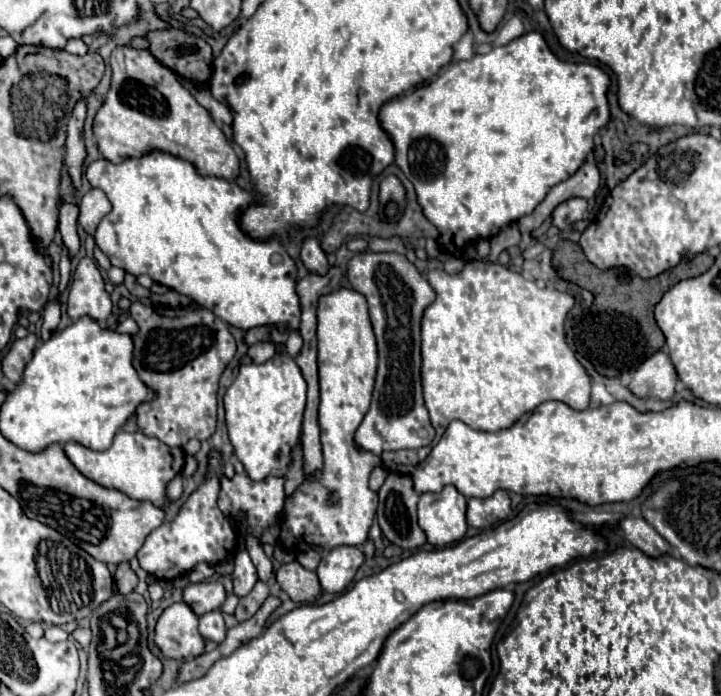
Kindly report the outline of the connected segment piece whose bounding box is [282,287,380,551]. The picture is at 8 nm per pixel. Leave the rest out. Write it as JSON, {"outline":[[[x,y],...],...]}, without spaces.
{"outline":[[[350,287],[336,289],[324,297],[320,297],[318,305],[318,369],[320,369],[320,441],[324,451],[324,469],[316,475],[314,481],[304,481],[292,499],[286,499],[284,519],[282,519],[282,543],[286,549],[304,549],[304,545],[312,545],[312,549],[334,549],[338,545],[362,545],[368,539],[368,531],[374,519],[374,511],[378,505],[378,495],[370,491],[368,477],[374,465],[380,461],[374,453],[364,453],[354,447],[354,431],[364,419],[376,377],[376,339],[372,333],[366,297]]]}

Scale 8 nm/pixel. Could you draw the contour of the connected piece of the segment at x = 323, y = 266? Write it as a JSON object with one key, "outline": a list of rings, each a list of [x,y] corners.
{"outline":[[[306,237],[300,249],[300,257],[306,265],[308,271],[316,271],[316,273],[326,273],[328,269],[328,261],[326,261],[326,253],[322,251],[320,243],[314,237]]]}

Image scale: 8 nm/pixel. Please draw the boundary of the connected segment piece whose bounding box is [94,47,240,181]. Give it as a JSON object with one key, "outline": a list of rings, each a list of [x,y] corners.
{"outline":[[[116,47],[110,57],[110,67],[114,69],[112,87],[94,119],[94,137],[100,153],[108,161],[122,163],[128,157],[142,157],[152,151],[162,151],[190,161],[198,169],[198,173],[206,177],[234,181],[240,175],[240,161],[230,143],[226,141],[222,129],[214,123],[210,113],[194,99],[194,95],[180,83],[178,75],[162,67],[148,51],[138,51],[132,47]]]}

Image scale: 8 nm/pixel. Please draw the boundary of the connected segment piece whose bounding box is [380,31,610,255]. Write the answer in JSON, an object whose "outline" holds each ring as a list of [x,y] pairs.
{"outline":[[[530,31],[530,33],[510,41],[506,45],[492,47],[484,55],[476,53],[470,61],[456,61],[436,81],[430,81],[430,83],[418,87],[416,91],[412,91],[408,95],[402,95],[402,97],[396,97],[396,99],[388,101],[380,109],[380,123],[390,133],[392,141],[394,141],[396,165],[414,183],[416,195],[418,195],[418,203],[422,205],[424,215],[440,231],[442,249],[458,255],[460,249],[466,245],[466,241],[474,241],[476,237],[492,237],[492,235],[496,235],[502,227],[506,227],[506,225],[514,223],[516,219],[532,213],[534,207],[546,197],[550,187],[554,187],[560,181],[566,181],[568,177],[572,177],[572,173],[576,173],[576,169],[580,169],[580,165],[586,161],[588,153],[592,153],[596,133],[602,127],[606,127],[608,121],[610,121],[610,107],[608,107],[608,97],[606,97],[608,87],[610,87],[610,77],[602,67],[592,65],[592,63],[560,61],[550,51],[550,47],[546,45],[544,37],[538,31]]]}

